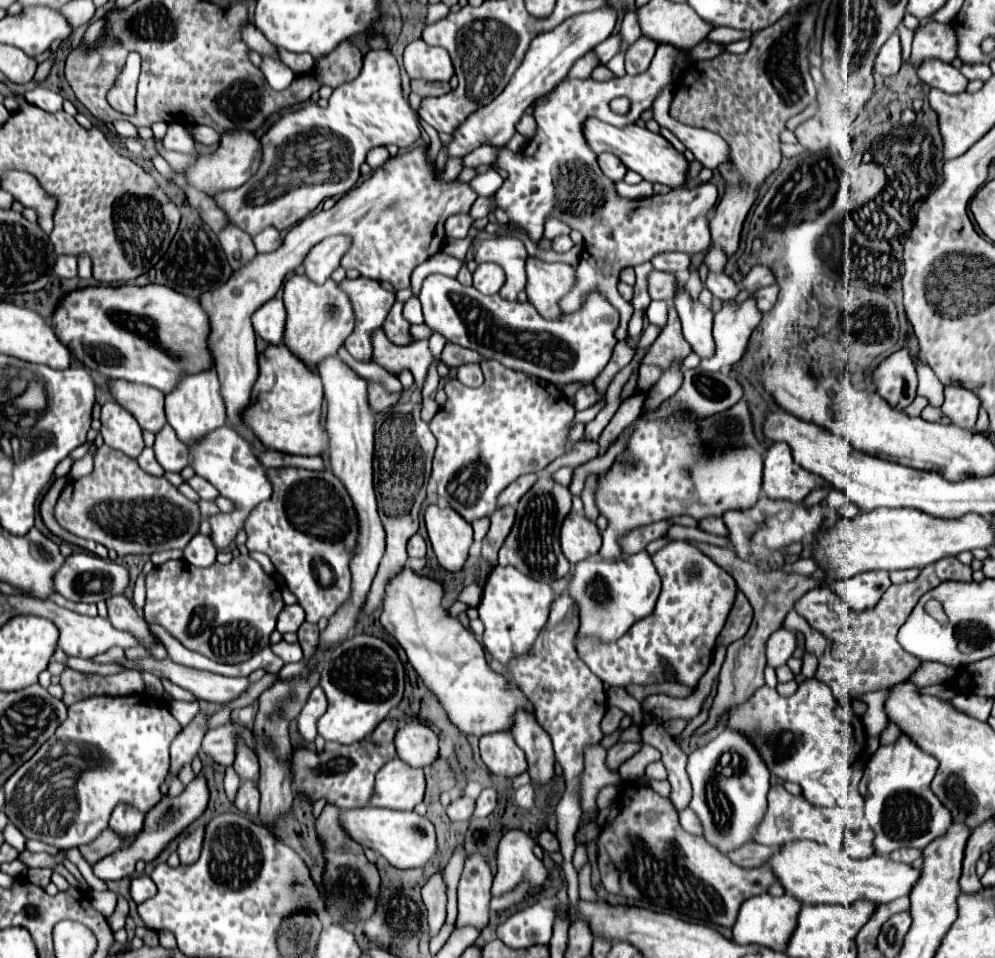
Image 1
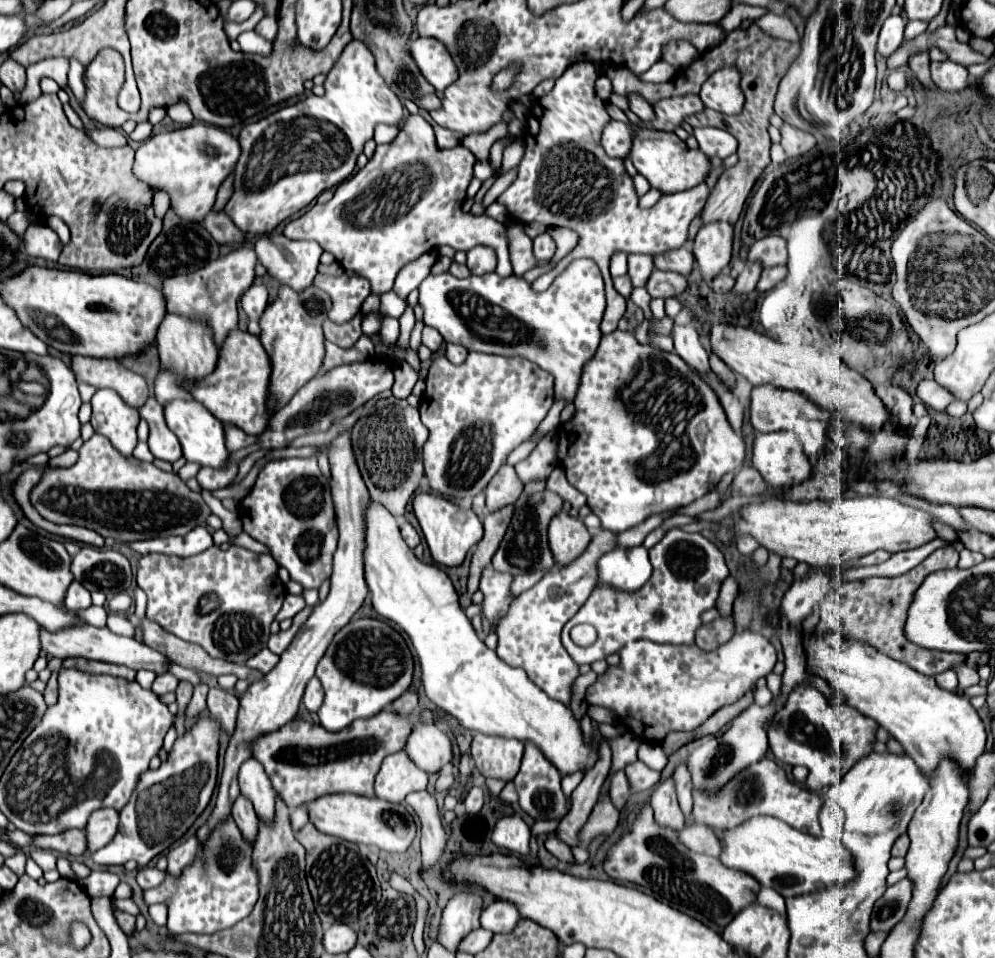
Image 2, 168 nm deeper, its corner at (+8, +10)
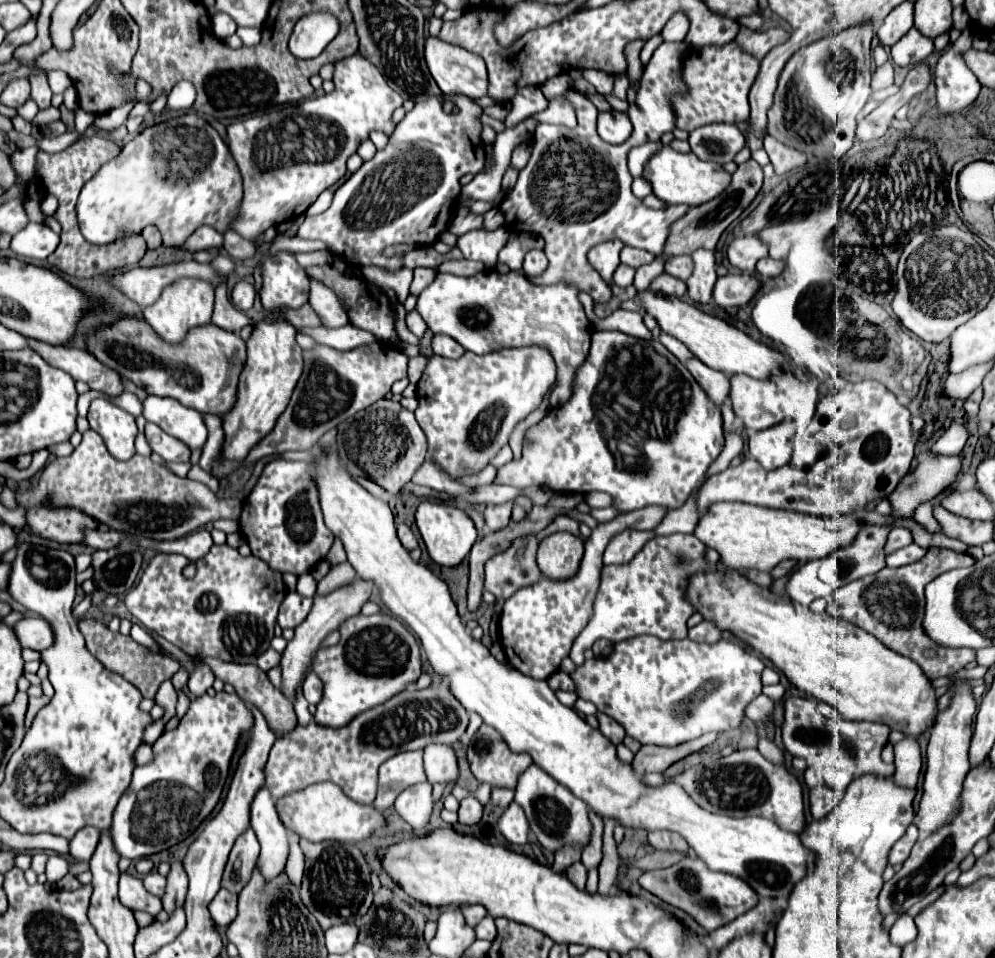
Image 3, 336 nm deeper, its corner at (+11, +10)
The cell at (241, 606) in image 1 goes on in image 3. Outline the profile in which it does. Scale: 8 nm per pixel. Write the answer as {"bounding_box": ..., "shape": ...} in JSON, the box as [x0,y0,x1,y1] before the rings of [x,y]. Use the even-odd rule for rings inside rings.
{"bounding_box":[124,544,286,664],"shape":[[[228,544],[212,546],[210,552],[196,562],[194,578],[184,578],[182,570],[186,564],[188,560],[180,554],[156,554],[148,562],[138,586],[124,598],[132,616],[148,630],[158,632],[164,640],[178,646],[188,656],[212,656],[238,664],[256,662],[256,658],[270,648],[270,640],[274,638],[278,606],[286,596],[282,574],[252,554],[246,558],[240,556],[238,550],[230,548]]]}

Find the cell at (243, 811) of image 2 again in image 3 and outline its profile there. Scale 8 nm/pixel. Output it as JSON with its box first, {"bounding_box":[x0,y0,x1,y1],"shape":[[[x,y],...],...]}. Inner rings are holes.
{"bounding_box":[222,828,260,892],"shape":[[[248,828],[234,842],[234,848],[230,852],[230,858],[228,858],[228,864],[224,870],[222,886],[228,888],[230,892],[240,892],[244,888],[244,884],[250,880],[252,868],[258,860],[258,852],[260,852],[258,838],[256,838],[254,830]]]}

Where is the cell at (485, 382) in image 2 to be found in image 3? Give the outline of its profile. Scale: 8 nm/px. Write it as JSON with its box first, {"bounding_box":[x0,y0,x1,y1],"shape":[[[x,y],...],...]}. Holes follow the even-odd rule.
{"bounding_box":[416,346,554,482],"shape":[[[540,346],[504,348],[484,356],[464,352],[458,360],[430,356],[416,390],[416,398],[420,402],[420,406],[416,408],[416,420],[428,438],[428,458],[436,466],[440,466],[454,482],[458,482],[462,476],[478,474],[490,464],[498,450],[508,444],[514,428],[542,404],[546,392],[552,388],[554,382],[554,360],[548,350]]]}

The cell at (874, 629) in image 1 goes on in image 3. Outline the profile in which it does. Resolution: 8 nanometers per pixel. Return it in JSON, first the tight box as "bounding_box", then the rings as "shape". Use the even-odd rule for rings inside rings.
{"bounding_box":[826,548,976,680],"shape":[[[930,548],[926,556],[914,564],[902,568],[882,568],[878,574],[864,576],[856,582],[850,582],[848,586],[842,586],[840,590],[834,592],[834,600],[828,604],[826,610],[858,628],[864,628],[890,650],[906,658],[912,658],[930,680],[956,674],[966,664],[974,662],[976,652],[970,648],[958,648],[958,650],[942,648],[924,634],[922,630],[924,586],[948,570],[964,568],[972,564],[974,560],[968,554],[958,554],[948,548]]]}

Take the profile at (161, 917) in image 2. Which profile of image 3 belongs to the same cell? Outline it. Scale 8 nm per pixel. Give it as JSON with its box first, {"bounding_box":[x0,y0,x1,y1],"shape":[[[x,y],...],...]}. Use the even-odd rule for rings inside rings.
{"bounding_box":[162,860,188,914],"shape":[[[172,860],[166,880],[168,884],[162,896],[162,908],[170,914],[174,908],[184,904],[186,892],[188,892],[188,876],[184,874],[184,864],[180,860]]]}

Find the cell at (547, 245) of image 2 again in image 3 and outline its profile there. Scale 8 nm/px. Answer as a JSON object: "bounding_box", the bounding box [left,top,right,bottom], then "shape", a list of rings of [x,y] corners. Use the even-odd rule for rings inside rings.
{"bounding_box":[522,250,548,276],"shape":[[[530,250],[524,258],[524,268],[522,272],[526,276],[532,276],[532,274],[542,274],[548,266],[548,258],[544,254],[544,250]]]}

